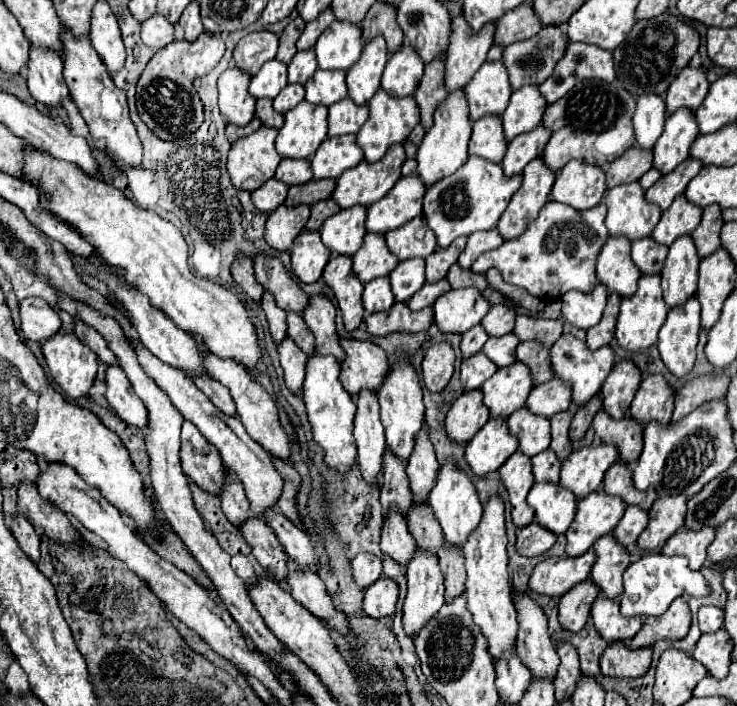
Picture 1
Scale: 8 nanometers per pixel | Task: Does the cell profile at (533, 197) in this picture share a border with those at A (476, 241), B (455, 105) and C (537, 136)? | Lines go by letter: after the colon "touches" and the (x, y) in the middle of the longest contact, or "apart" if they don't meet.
A: touches (499, 233)
B: apart
C: touches (529, 162)

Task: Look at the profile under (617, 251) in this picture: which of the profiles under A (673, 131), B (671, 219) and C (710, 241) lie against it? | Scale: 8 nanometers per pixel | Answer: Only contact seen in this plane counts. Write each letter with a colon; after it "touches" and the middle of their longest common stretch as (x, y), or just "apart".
A: apart
B: apart
C: apart

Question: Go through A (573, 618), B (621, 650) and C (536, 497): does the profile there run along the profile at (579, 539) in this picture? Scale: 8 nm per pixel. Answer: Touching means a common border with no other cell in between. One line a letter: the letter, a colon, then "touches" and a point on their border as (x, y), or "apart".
A: apart
B: apart
C: touches (573, 517)

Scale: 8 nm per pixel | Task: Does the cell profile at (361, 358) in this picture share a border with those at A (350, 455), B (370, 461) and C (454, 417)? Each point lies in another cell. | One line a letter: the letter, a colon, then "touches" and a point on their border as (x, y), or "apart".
A: touches (341, 383)
B: touches (368, 391)
C: apart

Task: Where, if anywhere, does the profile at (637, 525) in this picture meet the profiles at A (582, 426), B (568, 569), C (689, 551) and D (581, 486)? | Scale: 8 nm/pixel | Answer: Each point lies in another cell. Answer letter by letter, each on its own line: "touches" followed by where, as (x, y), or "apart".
A: apart
B: apart
C: apart
D: apart

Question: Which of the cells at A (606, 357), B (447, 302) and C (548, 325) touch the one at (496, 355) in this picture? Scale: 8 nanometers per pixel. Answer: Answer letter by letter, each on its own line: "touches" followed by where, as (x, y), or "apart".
A: apart
B: apart
C: touches (516, 336)

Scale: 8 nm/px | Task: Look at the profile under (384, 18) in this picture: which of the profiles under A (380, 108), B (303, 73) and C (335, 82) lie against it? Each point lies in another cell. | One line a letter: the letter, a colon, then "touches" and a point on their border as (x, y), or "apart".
A: apart
B: apart
C: apart

